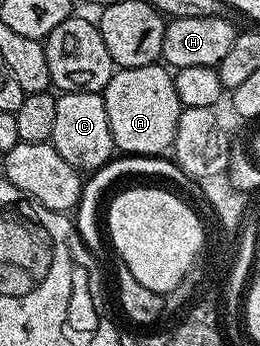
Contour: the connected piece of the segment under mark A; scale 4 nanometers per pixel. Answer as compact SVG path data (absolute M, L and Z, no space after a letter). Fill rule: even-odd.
M164 63L117 68L103 95L113 142L122 153L160 157L172 149L182 107L179 94L175 94L173 72Z

